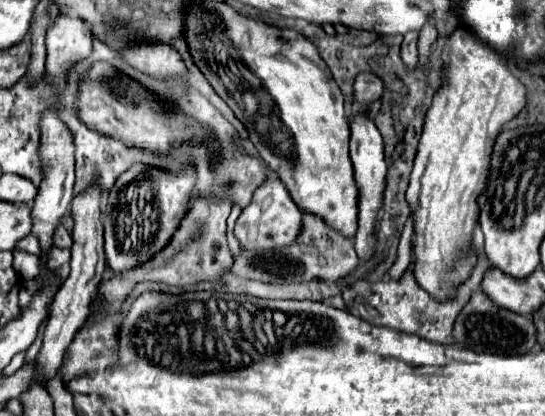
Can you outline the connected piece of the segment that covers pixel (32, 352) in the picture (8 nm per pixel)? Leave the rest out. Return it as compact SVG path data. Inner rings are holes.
M46 322L43 324L43 326L41 326L35 342L26 351L25 363L31 363L36 358L36 355L42 346L45 324Z

